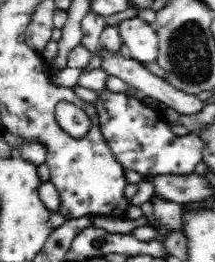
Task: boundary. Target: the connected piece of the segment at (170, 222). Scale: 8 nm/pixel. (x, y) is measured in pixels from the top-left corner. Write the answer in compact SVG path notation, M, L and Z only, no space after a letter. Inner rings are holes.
M153 195L151 200L155 202L154 216L160 225L160 228L157 229L155 239L164 244L167 241L167 237L171 235L171 231L183 232L183 229L185 229L183 205L173 201L167 201L156 195Z

